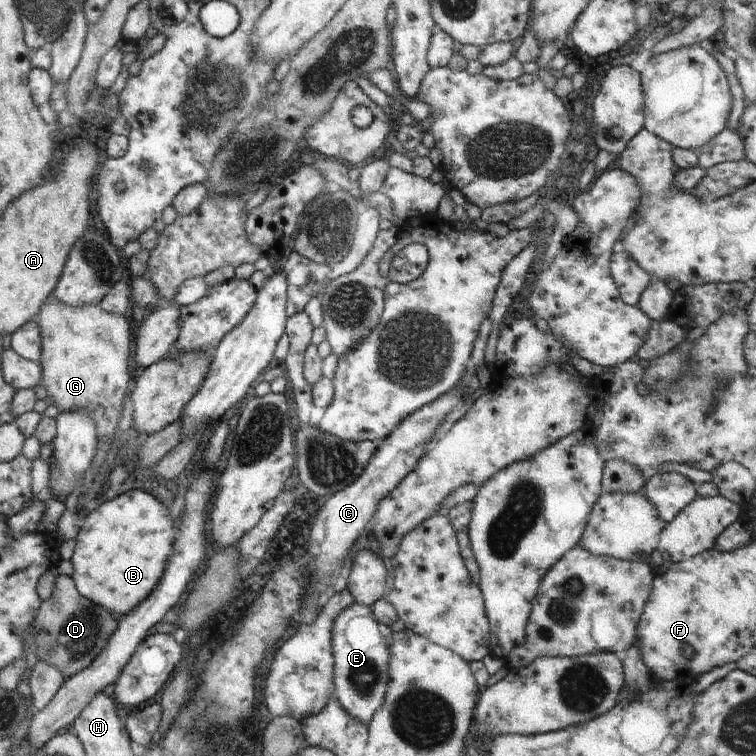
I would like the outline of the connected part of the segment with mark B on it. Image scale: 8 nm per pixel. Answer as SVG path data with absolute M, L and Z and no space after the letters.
M138 489L127 491L121 495L110 494L98 508L90 511L81 519L80 528L76 535L76 544L74 544L74 553L71 558L73 574L78 592L112 612L120 614L130 614L136 606L140 606L142 600L150 596L150 592L158 586L166 562L172 554L172 512L160 501L156 500L146 492L138 492Z

